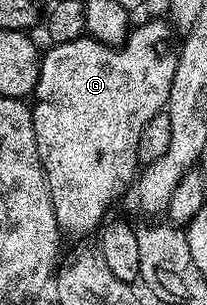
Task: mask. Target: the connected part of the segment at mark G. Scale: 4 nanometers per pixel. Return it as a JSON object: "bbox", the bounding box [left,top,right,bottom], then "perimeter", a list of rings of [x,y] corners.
{"bbox":[32,22,178,235],"perimeter":[[[162,22],[135,25],[120,46],[105,46],[95,38],[83,36],[67,42],[55,42],[47,54],[45,51],[41,55],[38,83],[34,85],[32,95],[36,148],[40,152],[42,171],[46,173],[56,220],[67,235],[93,235],[103,225],[106,209],[125,192],[126,185],[129,182],[131,185],[139,173],[136,144],[140,141],[140,128],[144,128],[152,116],[165,111],[178,63],[175,35],[171,27]]]}

